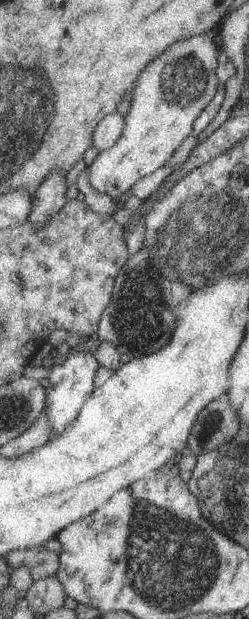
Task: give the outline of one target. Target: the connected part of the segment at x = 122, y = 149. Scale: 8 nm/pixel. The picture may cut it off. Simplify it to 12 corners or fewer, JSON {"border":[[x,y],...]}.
{"border":[[216,30],[139,73],[119,140],[88,166],[118,203],[217,94]]}

